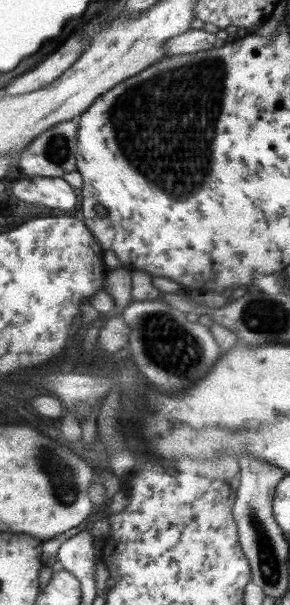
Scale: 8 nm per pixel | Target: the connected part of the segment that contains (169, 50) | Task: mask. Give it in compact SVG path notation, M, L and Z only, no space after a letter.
M191 28L189 31L167 40L164 45L164 58L210 50L219 43L220 41L214 33L208 33L204 29Z

